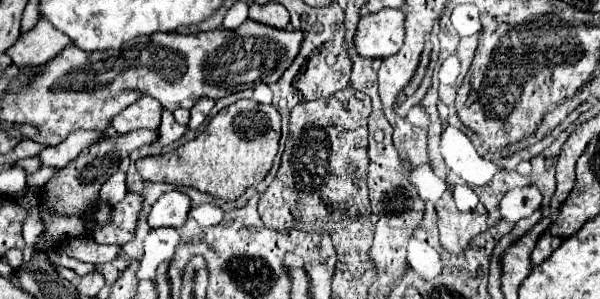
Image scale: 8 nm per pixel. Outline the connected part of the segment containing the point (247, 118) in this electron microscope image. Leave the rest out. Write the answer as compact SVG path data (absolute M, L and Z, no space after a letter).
M240 99L218 111L206 129L178 149L136 161L140 175L154 183L172 183L178 187L194 187L222 201L238 199L248 187L264 181L278 151L280 113L274 105L260 105L252 99Z

